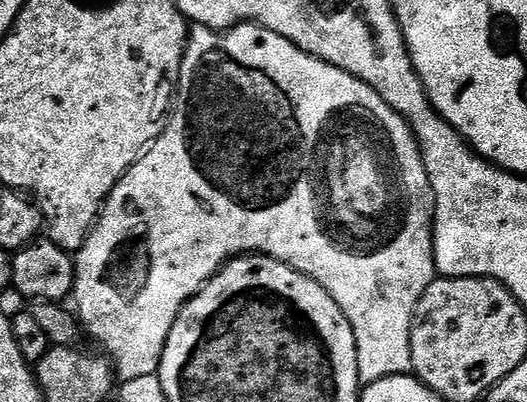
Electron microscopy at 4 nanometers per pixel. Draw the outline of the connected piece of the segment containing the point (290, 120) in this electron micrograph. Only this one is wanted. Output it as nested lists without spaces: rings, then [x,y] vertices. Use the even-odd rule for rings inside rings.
[[[244,23],[241,25],[235,25],[233,28],[220,31],[218,29],[209,29],[205,25],[195,25],[194,28],[190,30],[188,39],[187,39],[187,50],[183,56],[183,62],[181,63],[181,71],[179,72],[179,87],[177,90],[177,100],[173,105],[173,112],[169,117],[169,124],[165,132],[158,137],[151,148],[143,154],[143,158],[137,163],[133,163],[133,167],[118,181],[118,183],[113,187],[113,191],[107,196],[107,202],[103,204],[103,211],[99,215],[98,221],[95,222],[94,227],[91,229],[90,235],[85,239],[85,243],[81,248],[79,248],[78,253],[74,254],[73,260],[75,262],[75,288],[73,290],[73,302],[75,301],[74,308],[77,310],[77,316],[86,332],[91,333],[91,337],[95,341],[100,341],[103,344],[102,352],[106,354],[109,358],[114,371],[116,378],[120,382],[128,381],[129,379],[141,379],[144,375],[153,375],[158,373],[159,364],[163,358],[163,352],[165,351],[165,343],[169,339],[169,331],[173,327],[173,323],[177,319],[177,315],[183,309],[183,304],[186,301],[190,301],[224,265],[233,257],[241,257],[244,255],[262,255],[265,257],[272,257],[278,261],[284,261],[289,267],[293,267],[299,273],[305,274],[306,277],[312,277],[314,281],[321,287],[325,287],[325,291],[329,291],[331,298],[337,303],[337,307],[341,307],[341,311],[345,315],[345,319],[349,319],[349,323],[353,327],[355,332],[355,342],[357,343],[357,371],[359,372],[359,380],[363,385],[372,385],[374,381],[379,379],[385,379],[386,377],[401,377],[412,372],[411,367],[411,324],[413,323],[413,315],[415,314],[415,308],[417,303],[421,299],[421,295],[425,295],[425,291],[429,288],[432,281],[435,280],[437,274],[435,272],[435,246],[433,244],[433,222],[435,219],[435,196],[433,191],[429,188],[427,184],[427,172],[425,171],[425,163],[423,162],[422,155],[419,154],[418,144],[411,132],[409,126],[407,126],[407,120],[397,111],[393,111],[393,107],[389,107],[389,103],[385,103],[385,99],[381,99],[381,95],[377,95],[377,91],[373,91],[373,87],[369,87],[361,79],[357,79],[353,75],[349,75],[345,71],[341,71],[337,67],[333,67],[329,63],[325,63],[321,59],[317,59],[313,55],[309,55],[305,51],[301,51],[292,43],[289,39],[285,39],[281,35],[277,35],[273,31],[269,31],[265,28],[264,25],[258,23]],[[299,145],[299,149],[303,153],[307,153],[307,158],[304,159],[303,165],[303,174],[299,177],[299,182],[291,181],[295,177],[295,173],[290,169],[291,161],[287,158],[287,148],[295,149]],[[399,149],[399,161],[403,161],[403,177],[407,177],[407,189],[411,189],[411,221],[407,221],[407,233],[403,233],[403,240],[396,243],[396,245],[391,246],[390,251],[379,251],[377,249],[377,235],[375,235],[375,249],[373,249],[373,231],[371,231],[371,241],[367,241],[367,229],[369,223],[373,221],[375,217],[375,189],[381,191],[381,181],[385,181],[385,175],[391,175],[390,168],[385,167],[384,159],[389,159],[395,154],[395,151]],[[315,207],[319,209],[319,219],[321,219],[321,229],[319,225],[315,222],[315,213],[313,210]],[[339,207],[345,207],[345,209],[351,209],[351,213],[363,223],[361,227],[355,227],[351,225],[349,221],[341,221],[337,225],[337,219],[343,219],[343,217],[337,217],[335,213],[329,213],[329,211],[335,211]]]

